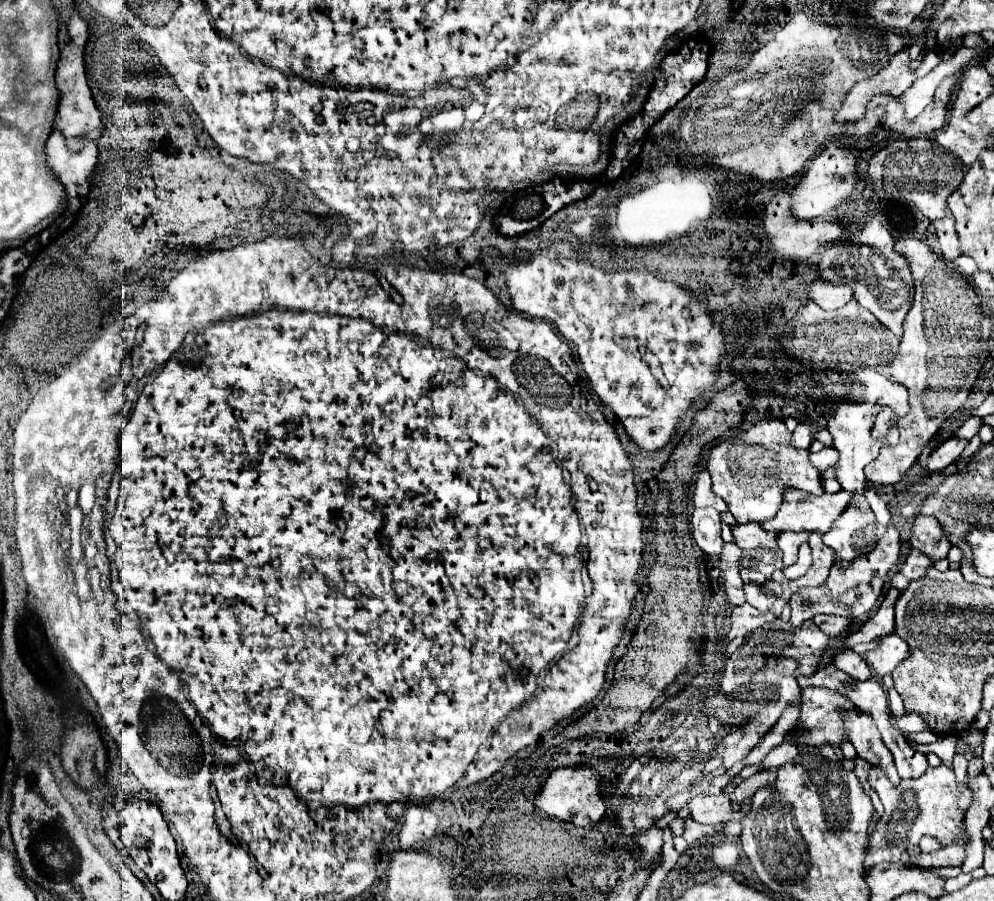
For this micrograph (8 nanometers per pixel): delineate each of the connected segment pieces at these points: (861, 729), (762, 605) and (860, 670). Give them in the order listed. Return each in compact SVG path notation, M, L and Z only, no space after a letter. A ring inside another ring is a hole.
M841 709L839 713L843 717L845 729L849 731L849 741L853 743L857 753L865 757L871 765L883 767L883 771L891 777L891 781L899 783L901 777L897 775L889 749L881 741L881 735L877 731L877 725L871 713L861 709Z
M745 581L743 583L743 591L745 591L745 599L747 599L749 605L759 607L761 611L765 611L779 597L781 587L777 583L773 583L773 581L771 581L771 585L769 583L757 583L757 581ZM769 591L773 595L769 595Z
M847 649L847 651L839 651L833 659L831 659L831 665L835 665L837 669L845 671L847 675L855 677L855 679L869 679L871 677L871 671L869 667L865 665L865 661L861 659L861 655L857 655L855 651Z

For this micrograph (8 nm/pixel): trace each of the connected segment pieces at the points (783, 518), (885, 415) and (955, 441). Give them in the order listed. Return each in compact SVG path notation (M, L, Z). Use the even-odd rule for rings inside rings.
M785 489L785 505L779 509L777 517L761 523L767 531L817 531L827 533L833 521L839 517L851 493L837 491L815 497L803 489Z
M885 408L878 414L874 428L871 432L871 437L874 442L885 440L893 417L893 411L890 408Z
M949 437L945 439L931 455L927 461L927 469L929 471L943 471L945 467L949 467L955 457L963 451L963 447L967 445L967 439L959 439L959 437Z

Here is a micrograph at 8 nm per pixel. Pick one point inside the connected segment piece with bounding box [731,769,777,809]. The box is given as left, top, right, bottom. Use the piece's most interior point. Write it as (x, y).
(748, 786)

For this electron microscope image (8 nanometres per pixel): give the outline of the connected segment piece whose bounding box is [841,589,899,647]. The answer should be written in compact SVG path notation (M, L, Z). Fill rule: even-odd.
M889 589L885 599L881 601L879 609L871 615L869 621L865 621L863 625L857 627L857 631L849 633L847 637L841 639L841 643L845 647L853 647L857 643L869 643L869 641L875 641L887 633L893 631L895 627L895 615L893 615L893 605L899 597L899 591L897 589Z

